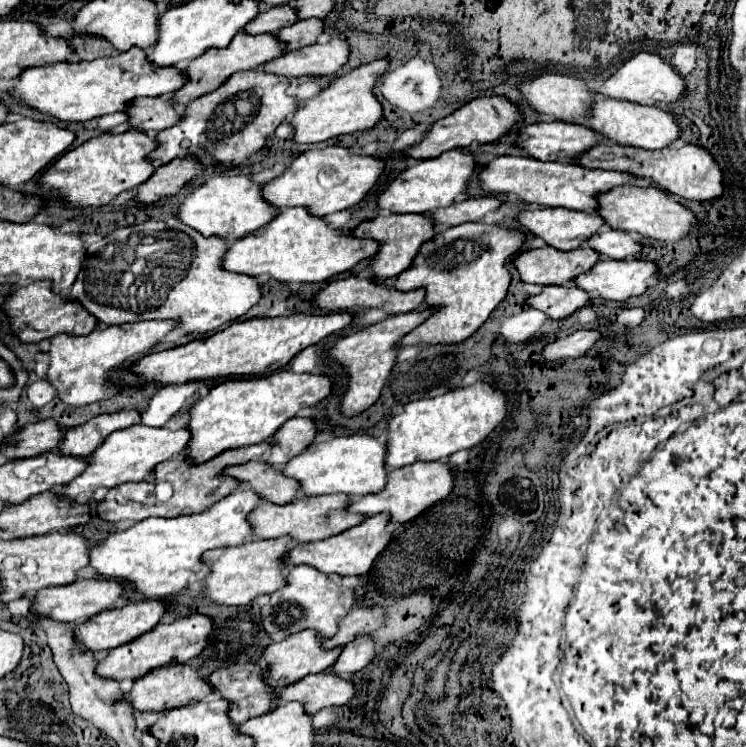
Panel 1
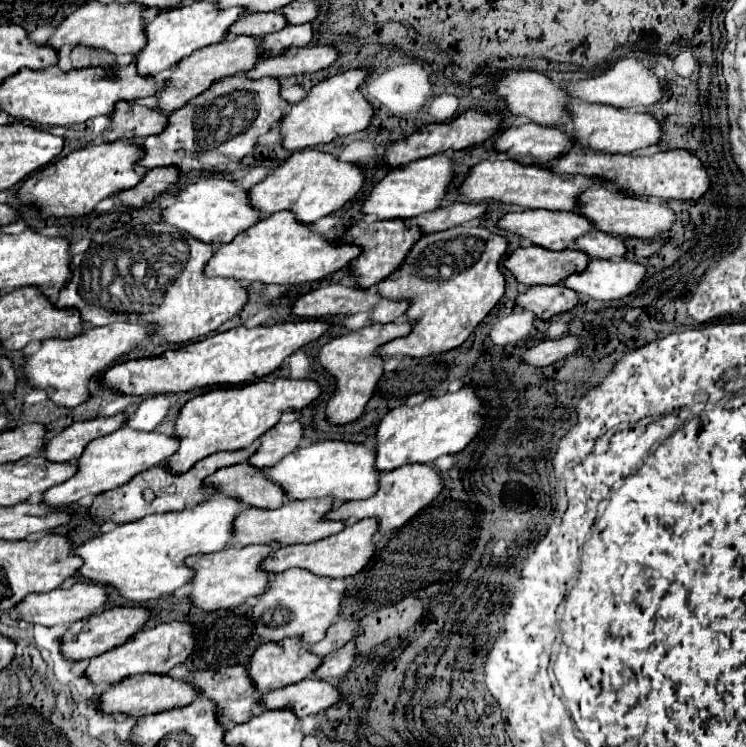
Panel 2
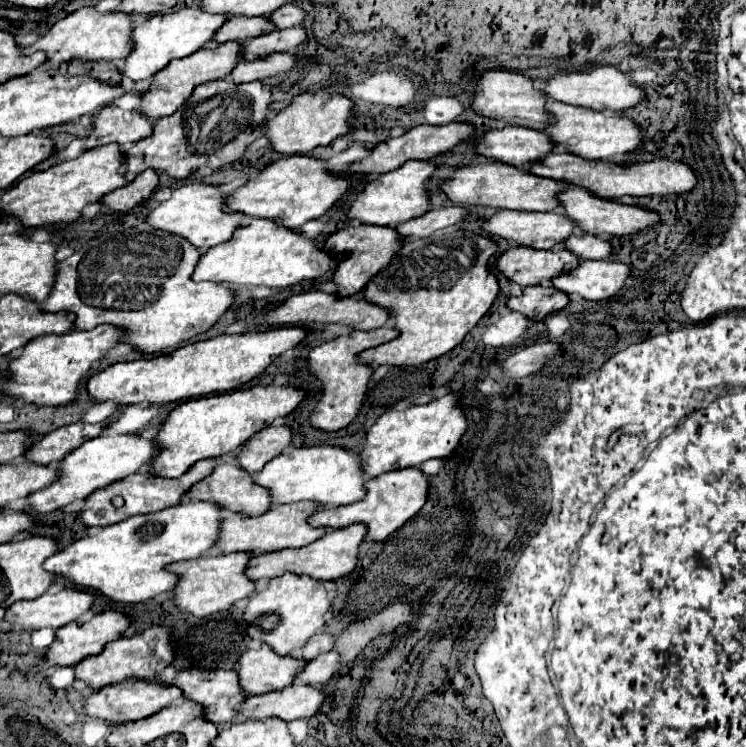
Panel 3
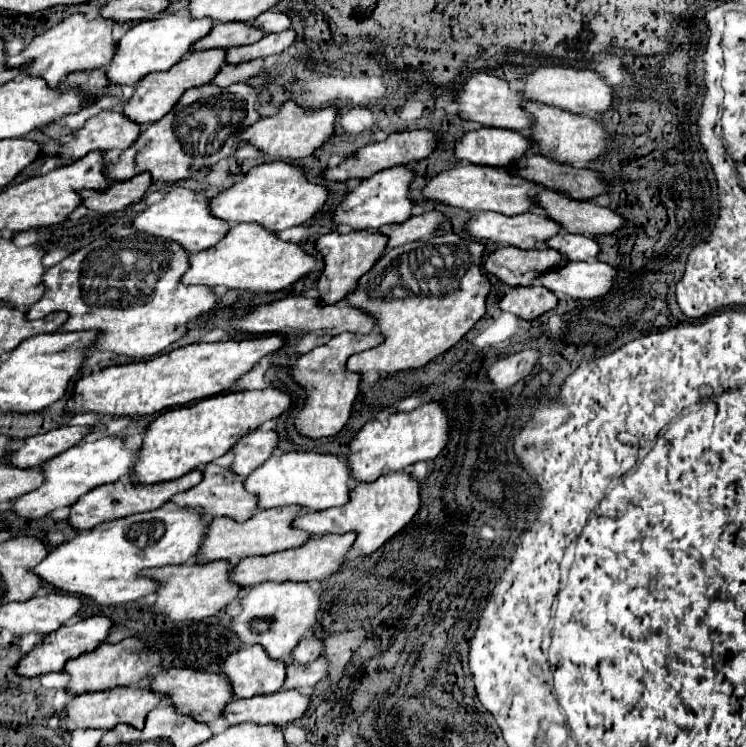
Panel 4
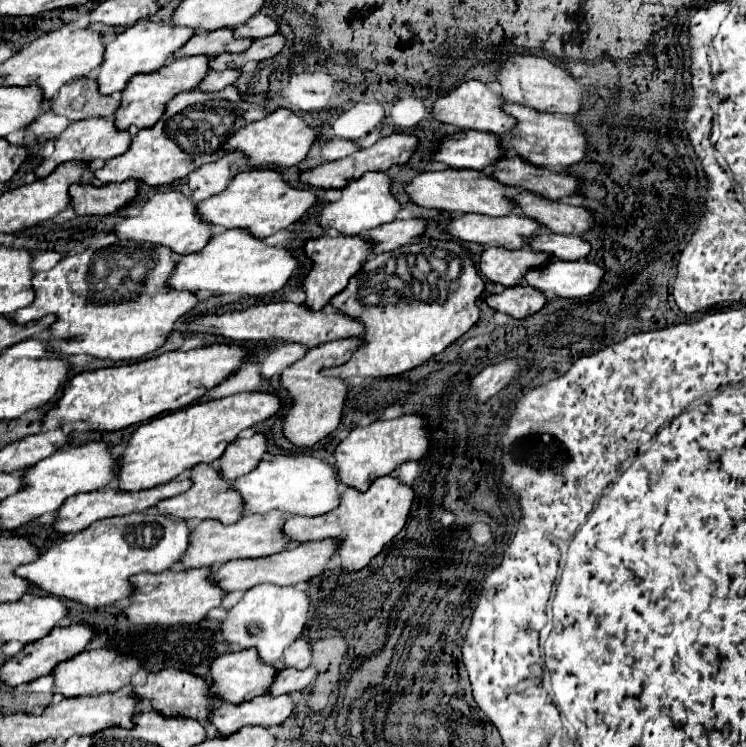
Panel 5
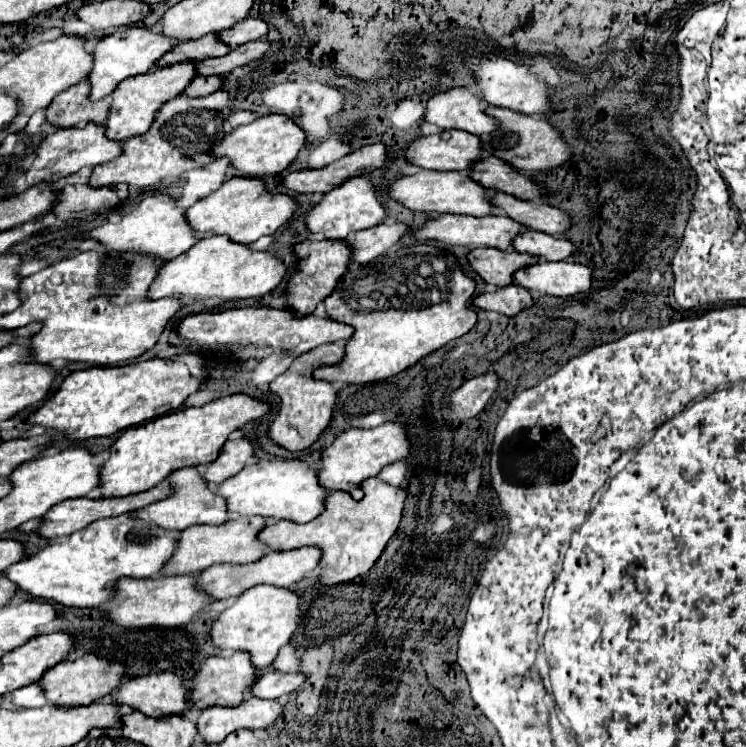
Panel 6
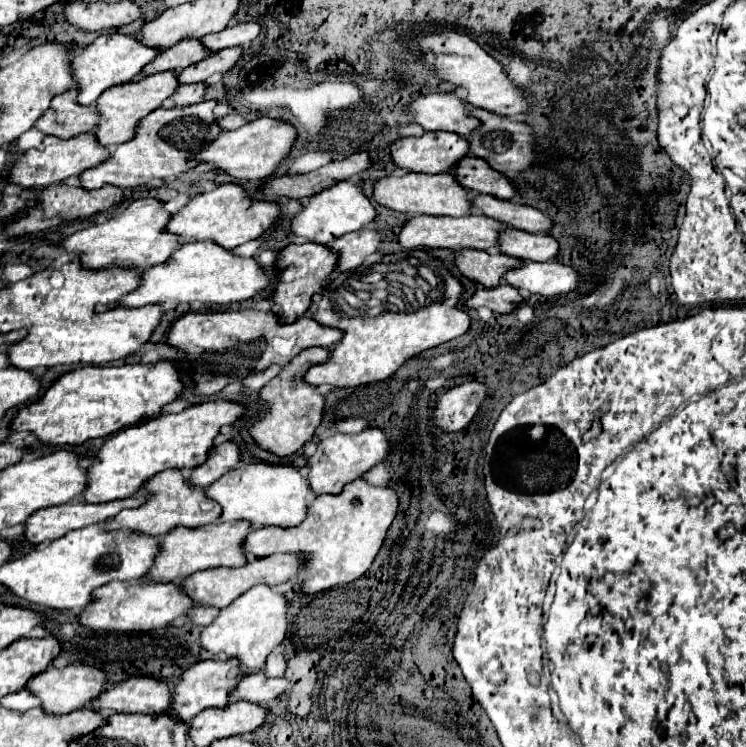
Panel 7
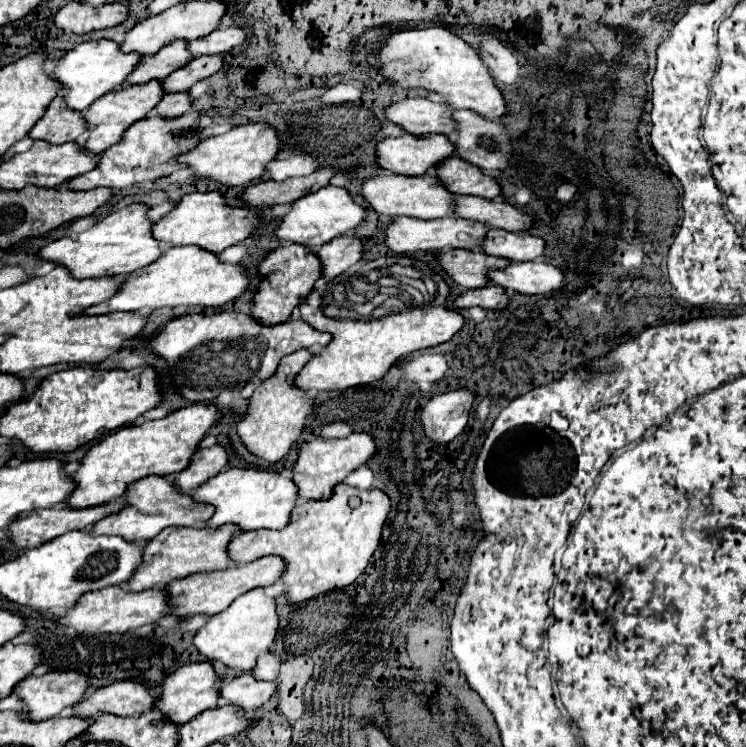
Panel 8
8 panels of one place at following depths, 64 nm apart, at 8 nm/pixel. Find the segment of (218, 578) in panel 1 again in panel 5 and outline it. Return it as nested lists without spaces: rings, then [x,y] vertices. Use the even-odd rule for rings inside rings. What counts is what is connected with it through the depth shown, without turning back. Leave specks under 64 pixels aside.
[[[188,568],[188,570],[164,570],[158,574],[140,572],[132,576],[136,592],[130,598],[130,606],[124,614],[134,624],[192,624],[202,620],[212,608],[218,608],[226,596],[212,580],[208,580],[212,568]]]

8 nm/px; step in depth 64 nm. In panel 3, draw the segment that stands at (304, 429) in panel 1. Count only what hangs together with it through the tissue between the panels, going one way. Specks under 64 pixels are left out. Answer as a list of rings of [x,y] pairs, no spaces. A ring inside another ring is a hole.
[[[268,426],[262,432],[254,434],[238,454],[238,464],[246,472],[260,472],[268,460],[274,460],[284,452],[292,442],[290,426]]]

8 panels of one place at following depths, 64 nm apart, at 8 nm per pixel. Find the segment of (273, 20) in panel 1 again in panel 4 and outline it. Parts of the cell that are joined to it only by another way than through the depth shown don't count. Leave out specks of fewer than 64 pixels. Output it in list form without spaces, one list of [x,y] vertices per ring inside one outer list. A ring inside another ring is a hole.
[[[216,24],[208,36],[198,40],[194,44],[194,50],[210,50],[210,48],[230,48],[240,44],[252,44],[258,42],[264,36],[264,32],[252,28],[252,24]]]

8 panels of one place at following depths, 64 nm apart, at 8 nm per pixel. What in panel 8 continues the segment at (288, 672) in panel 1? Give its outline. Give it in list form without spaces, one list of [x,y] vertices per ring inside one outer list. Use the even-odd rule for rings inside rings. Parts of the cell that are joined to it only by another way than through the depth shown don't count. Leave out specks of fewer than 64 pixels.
[[[210,662],[186,664],[182,668],[178,668],[174,674],[164,678],[164,684],[162,684],[164,690],[162,690],[160,700],[156,702],[156,708],[160,708],[170,722],[184,724],[188,720],[192,720],[194,716],[198,716],[200,712],[218,706],[220,684],[222,684],[222,680],[214,668],[214,664],[210,664]]]

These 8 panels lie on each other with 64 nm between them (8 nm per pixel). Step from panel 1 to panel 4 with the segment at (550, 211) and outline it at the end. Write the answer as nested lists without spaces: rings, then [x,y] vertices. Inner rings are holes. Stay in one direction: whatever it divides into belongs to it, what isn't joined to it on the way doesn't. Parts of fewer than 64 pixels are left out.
[[[486,212],[486,214],[472,216],[472,220],[464,224],[464,230],[476,240],[490,240],[502,246],[518,246],[522,250],[534,250],[534,248],[544,250],[544,244],[548,242],[548,238],[560,234],[562,228],[560,224],[556,224],[556,220],[548,220],[548,216],[536,214],[536,212],[526,212],[526,214],[516,214],[516,216]]]

